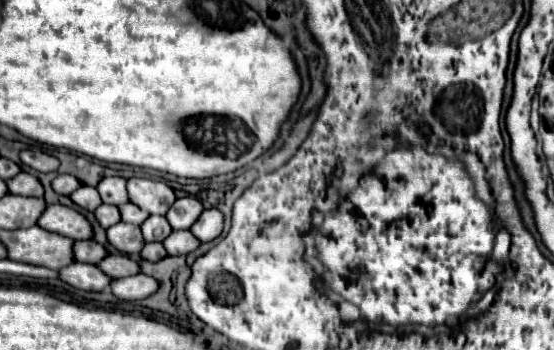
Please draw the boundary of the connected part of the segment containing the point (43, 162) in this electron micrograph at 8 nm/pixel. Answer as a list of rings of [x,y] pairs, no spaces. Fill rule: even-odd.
[[[25,149],[25,151],[19,153],[19,157],[25,165],[29,165],[31,169],[41,171],[41,173],[49,173],[49,171],[55,171],[59,167],[59,161],[53,155],[47,155],[47,153],[41,153],[41,151]]]

